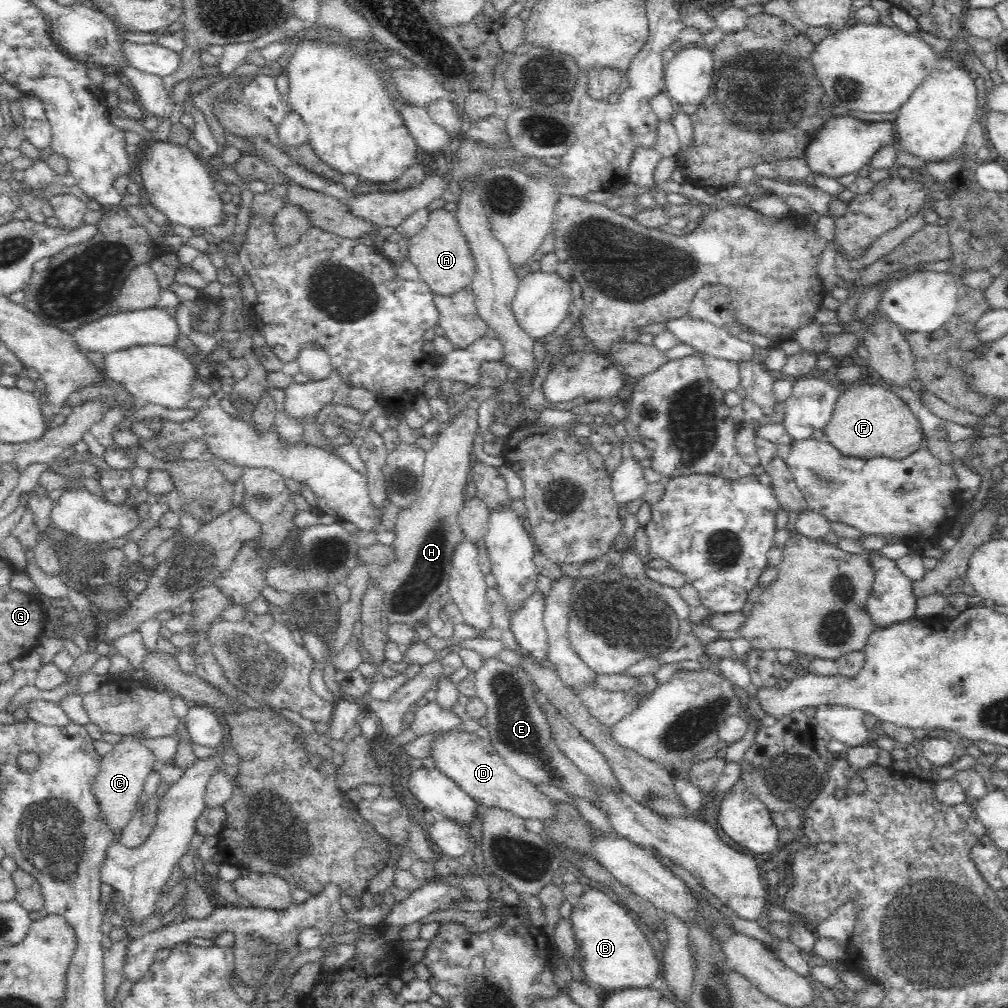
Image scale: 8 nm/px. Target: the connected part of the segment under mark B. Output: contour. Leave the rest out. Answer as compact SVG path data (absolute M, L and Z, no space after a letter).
M591 885L573 905L570 917L578 945L579 964L589 982L599 990L642 989L656 980L661 965L650 941L624 904L608 897L606 889Z

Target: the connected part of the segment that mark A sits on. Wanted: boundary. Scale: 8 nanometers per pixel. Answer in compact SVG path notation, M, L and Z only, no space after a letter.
M444 208L429 212L427 225L408 239L409 260L420 271L420 279L432 292L450 296L469 286L477 272L473 253L467 238L463 235L454 212Z

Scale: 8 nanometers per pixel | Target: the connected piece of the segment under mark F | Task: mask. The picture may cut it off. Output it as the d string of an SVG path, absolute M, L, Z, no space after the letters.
M869 376L842 388L831 419L822 430L824 439L844 456L864 459L885 456L902 460L923 444L920 421L909 410L906 402Z

